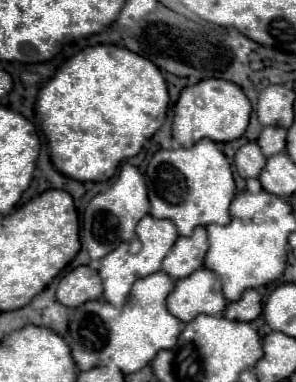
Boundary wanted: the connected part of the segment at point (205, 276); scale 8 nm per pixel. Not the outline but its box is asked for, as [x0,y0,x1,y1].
[168,269,226,323]

